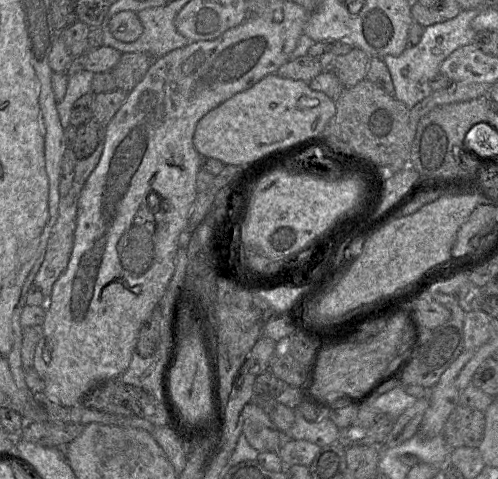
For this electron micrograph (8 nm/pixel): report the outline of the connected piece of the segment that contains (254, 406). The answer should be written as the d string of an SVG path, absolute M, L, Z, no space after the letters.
M247 403L242 409L239 420L241 433L255 450L278 451L284 441L284 435L261 406L257 403Z

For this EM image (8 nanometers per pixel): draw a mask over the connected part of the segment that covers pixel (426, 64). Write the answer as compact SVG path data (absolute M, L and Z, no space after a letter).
M481 8L461 10L452 19L427 26L417 45L406 47L399 56L386 55L382 58L390 72L397 100L411 109L431 95L431 81L440 73L440 64L458 48L474 42L476 32L472 28L472 21L480 10Z

